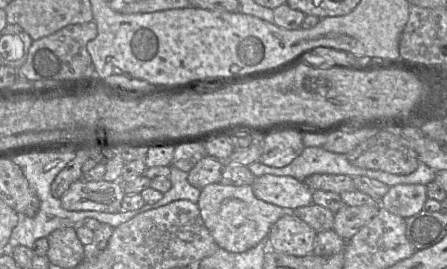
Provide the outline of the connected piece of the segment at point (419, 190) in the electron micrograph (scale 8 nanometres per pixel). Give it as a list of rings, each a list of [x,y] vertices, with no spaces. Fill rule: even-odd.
[[[398,184],[389,188],[380,200],[381,207],[407,219],[420,213],[427,200],[427,187],[422,184]]]

